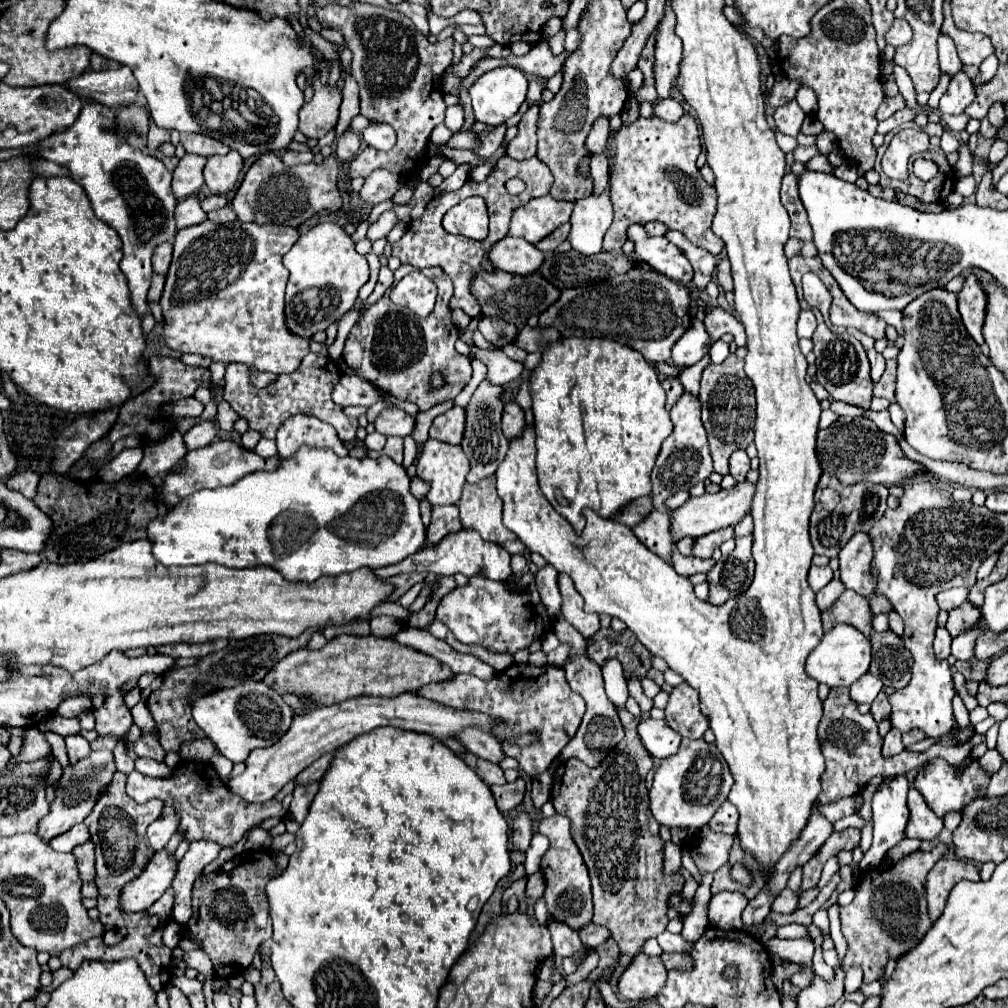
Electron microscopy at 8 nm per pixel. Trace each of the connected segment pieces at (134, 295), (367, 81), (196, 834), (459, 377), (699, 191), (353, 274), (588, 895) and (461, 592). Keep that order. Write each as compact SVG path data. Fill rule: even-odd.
M96 100L84 102L78 120L70 128L40 140L36 154L66 166L72 178L84 186L94 214L118 232L124 242L120 270L128 280L132 308L140 318L152 314L146 300L150 278L154 274L152 256L158 244L170 242L178 232L174 222L176 200L170 190L172 174L158 158L142 154L138 148L130 146L116 128L116 112Z
M350 2L348 6L328 4L318 12L318 20L324 28L340 30L348 50L352 52L350 74L360 86L360 114L374 122L388 122L398 134L396 146L388 152L380 152L370 146L364 148L352 160L348 176L368 178L370 172L378 168L396 172L402 178L416 176L426 162L428 136L432 128L444 120L444 100L442 96L432 94L442 90L440 80L452 64L454 38L430 44L402 12L364 2Z
M188 760L188 766L180 764L178 768L174 768L170 778L142 776L137 770L133 770L128 775L126 792L140 804L148 802L152 798L160 798L166 806L172 806L180 820L178 832L184 834L186 842L204 838L204 840L214 840L220 846L232 846L232 844L240 842L244 838L244 834L250 828L258 826L262 820L266 820L270 816L286 814L282 804L276 800L270 800L264 804L244 804L244 800L240 800L240 796L234 796L234 792L230 792L230 788L220 780L214 766L208 762Z
M428 268L426 276L430 280L440 280L438 300L428 318L420 318L414 312L392 304L386 292L378 304L364 310L348 334L342 354L344 362L356 370L360 378L376 384L380 390L400 400L414 402L420 410L430 410L440 402L454 400L472 378L470 358L458 354L454 348L458 328L452 324L448 308L448 300L452 298L452 282L440 268ZM434 374L442 376L442 386L430 384Z
M684 114L678 122L640 116L636 122L612 130L610 142L616 144L610 170L614 222L604 236L604 250L622 252L626 232L632 224L644 226L646 222L660 222L718 256L724 250L724 242L710 228L716 214L716 188L702 178L696 166L696 158L702 152L696 120L690 114Z
M324 222L302 234L292 250L284 254L284 266L290 272L286 286L286 320L290 332L310 338L314 332L326 330L328 324L336 322L354 306L358 290L368 280L368 262L354 246L354 240L344 228Z
M560 814L548 816L540 822L538 832L550 840L550 848L542 856L542 874L546 880L544 900L548 912L552 912L558 920L564 920L566 924L572 924L572 928L578 930L592 920L592 892L590 892L588 868L584 866L582 854L570 834L570 820Z
M470 576L466 586L456 586L450 594L446 594L438 608L436 608L436 620L440 620L442 624L448 626L448 630L464 644L480 644L490 652L498 652L498 654L516 654L522 648L528 648L534 640L544 638L548 632L552 632L552 618L546 610L544 604L540 604L540 596L538 602L532 602L532 594L514 594L508 590L506 582L496 582L490 580L486 576Z

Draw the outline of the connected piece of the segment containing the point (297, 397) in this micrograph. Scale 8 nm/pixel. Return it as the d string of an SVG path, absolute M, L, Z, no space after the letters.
M308 354L300 368L292 374L284 374L278 376L272 384L268 384L266 388L256 388L252 382L252 372L246 364L240 362L232 362L226 366L226 384L224 384L224 398L232 404L234 412L238 416L248 418L248 426L252 430L258 430L264 438L276 438L276 432L280 428L282 422L286 422L290 416L296 414L308 414L308 416L316 416L318 420L330 424L336 428L338 438L344 442L352 442L356 440L356 426L358 420L356 418L348 418L340 406L334 404L332 400L332 390L336 386L336 382L340 380L342 372L338 368L338 364L328 358L328 356L318 356L318 354Z

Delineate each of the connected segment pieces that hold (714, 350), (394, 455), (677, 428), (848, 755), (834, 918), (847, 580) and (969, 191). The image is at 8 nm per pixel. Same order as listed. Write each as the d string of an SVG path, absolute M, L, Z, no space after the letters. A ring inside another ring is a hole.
M719 339L711 346L709 353L711 363L720 364L730 354L729 344Z
M392 436L388 437L386 441L386 445L384 448L374 454L373 450L369 450L366 445L364 444L364 441L357 441L357 446L363 447L367 451L367 456L373 459L378 459L380 456L388 456L392 458L395 462L398 462L398 464L402 464L403 462L403 451L404 451L404 444L403 444L403 438L398 436Z
M688 390L678 398L678 402L670 410L670 418L674 422L674 432L664 440L662 450L658 454L656 466L652 470L652 498L654 498L654 508L672 514L670 508L666 508L666 500L674 496L678 490L690 490L696 482L706 480L712 474L712 456L710 456L710 446L706 438L706 430L702 424L702 406L700 398L692 396Z
M832 688L828 698L824 700L824 716L818 724L818 742L822 746L822 754L826 758L826 772L822 780L822 794L818 796L820 804L830 804L846 796L856 796L862 792L862 788L868 786L868 782L874 776L892 776L892 774L908 774L916 766L922 766L934 758L942 758L952 765L960 764L970 753L970 749L982 742L986 742L986 736L974 734L964 745L943 746L933 744L923 752L911 752L903 750L900 754L884 760L880 756L882 740L878 736L878 726L872 718L872 714L860 714L850 700L848 688Z
M836 903L828 910L830 921L829 932L835 944L835 949L840 960L843 960L847 952L847 942L841 932L841 922L839 919L839 905Z
M856 532L848 544L840 550L840 578L842 584L862 596L870 596L876 588L876 580L870 574L872 562L872 538L868 532Z
M966 176L966 178L960 178L960 180L956 182L954 190L956 190L958 194L962 194L964 198L968 198L968 196L972 196L972 194L976 192L976 182L974 182L974 178L972 178L972 176Z

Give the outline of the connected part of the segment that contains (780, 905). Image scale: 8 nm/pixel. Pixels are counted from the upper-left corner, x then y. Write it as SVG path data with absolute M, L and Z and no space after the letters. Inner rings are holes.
M786 887L774 900L771 909L774 912L790 914L796 910L798 899L793 891Z

